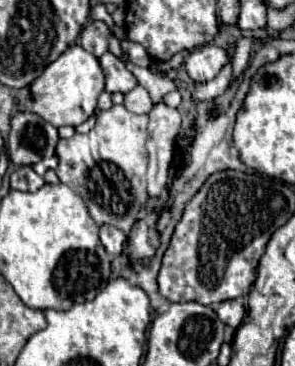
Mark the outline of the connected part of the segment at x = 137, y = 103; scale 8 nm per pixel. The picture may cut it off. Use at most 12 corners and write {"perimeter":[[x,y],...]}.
{"perimeter":[[137,85],[125,93],[125,107],[149,113],[153,103],[147,89]]}

